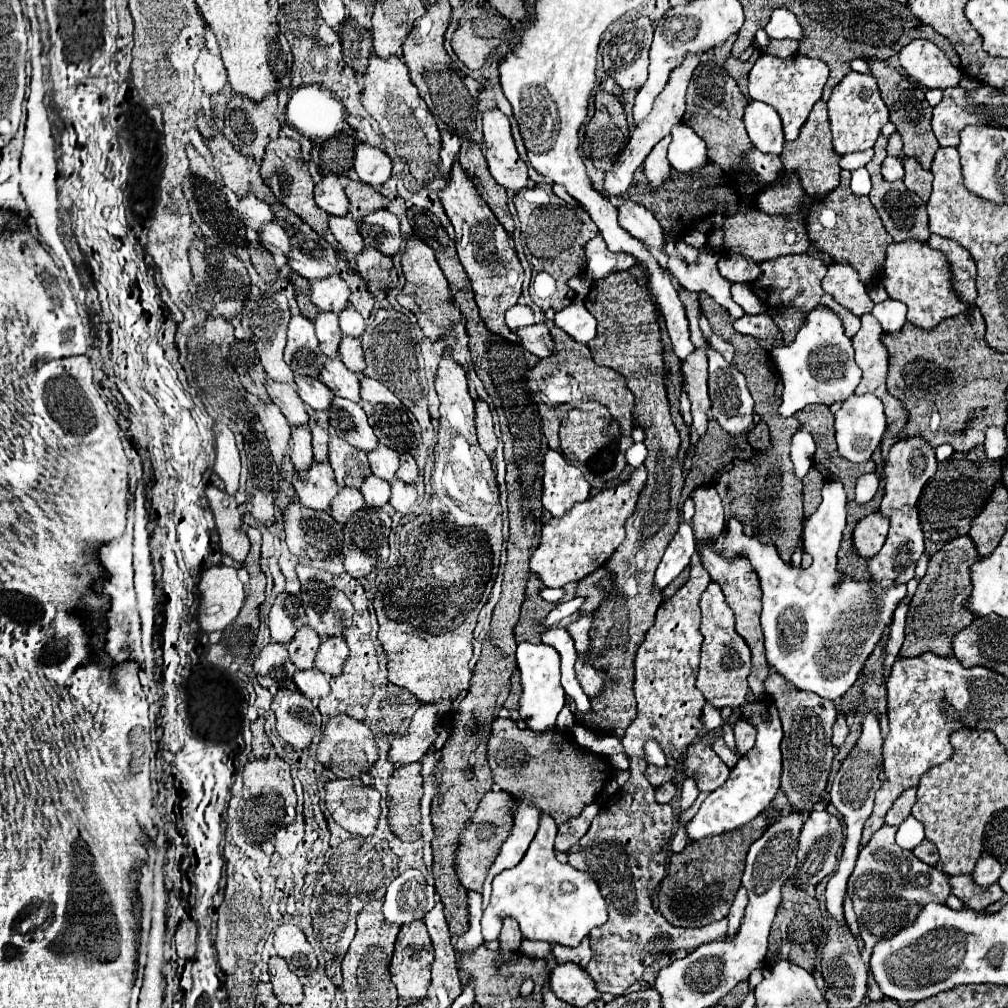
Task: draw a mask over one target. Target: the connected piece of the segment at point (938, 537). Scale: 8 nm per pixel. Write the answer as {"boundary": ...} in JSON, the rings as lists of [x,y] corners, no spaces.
{"boundary":[[[983,445],[967,453],[955,451],[947,461],[941,461],[937,473],[927,481],[917,503],[921,527],[925,533],[925,553],[933,555],[947,541],[959,535],[967,535],[971,529],[971,521],[983,511],[995,485],[999,483],[1001,483],[1001,463],[989,461]]]}

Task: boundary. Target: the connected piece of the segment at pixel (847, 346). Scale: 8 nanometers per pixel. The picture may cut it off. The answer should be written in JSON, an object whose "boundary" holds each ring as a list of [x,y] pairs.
{"boundary":[[[821,305],[819,309],[813,309],[805,317],[805,323],[799,329],[793,343],[775,347],[771,351],[771,357],[785,385],[779,415],[791,417],[795,411],[809,403],[833,405],[837,401],[845,401],[861,381],[861,369],[857,369],[853,355],[855,353],[851,347],[851,339],[843,333],[843,325],[837,319],[837,315]]]}

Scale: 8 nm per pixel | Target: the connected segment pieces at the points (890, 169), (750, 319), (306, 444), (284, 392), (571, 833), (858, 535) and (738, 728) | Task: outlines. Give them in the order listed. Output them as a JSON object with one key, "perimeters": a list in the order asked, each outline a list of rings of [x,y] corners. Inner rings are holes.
{"perimeters":[[[[887,157],[883,161],[883,169],[881,169],[883,177],[887,181],[897,181],[903,179],[903,159],[901,157]]],[[[759,313],[759,315],[743,315],[741,319],[735,321],[733,325],[739,333],[745,335],[753,335],[759,341],[769,341],[773,339],[773,343],[777,343],[777,335],[779,335],[779,327],[775,325],[773,317],[769,313]]],[[[293,429],[293,441],[289,443],[289,455],[295,465],[295,469],[307,471],[313,465],[313,445],[311,445],[311,431],[305,429]]],[[[267,381],[267,393],[269,393],[271,401],[281,409],[281,413],[287,417],[287,421],[293,427],[299,427],[299,425],[307,425],[309,423],[309,415],[305,411],[305,403],[297,395],[295,387],[291,387],[287,383]]],[[[591,803],[581,811],[579,817],[565,821],[559,827],[559,833],[557,833],[557,839],[555,839],[555,849],[569,853],[569,849],[587,833],[587,829],[589,829],[593,817],[599,813],[599,809],[601,809],[599,803]]],[[[871,513],[865,519],[861,519],[853,533],[853,547],[861,557],[875,555],[881,545],[885,543],[889,529],[889,519],[881,517],[881,513]]],[[[741,719],[735,723],[735,741],[743,755],[755,745],[755,735],[757,735],[757,729],[751,723],[741,721]]]]}

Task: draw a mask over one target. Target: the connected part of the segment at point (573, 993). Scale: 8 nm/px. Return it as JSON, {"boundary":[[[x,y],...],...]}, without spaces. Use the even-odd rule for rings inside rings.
{"boundary":[[[573,961],[559,963],[551,973],[551,991],[561,999],[567,1001],[573,1007],[585,1007],[591,1001],[599,999],[599,991],[591,979],[591,975],[575,965]]]}

